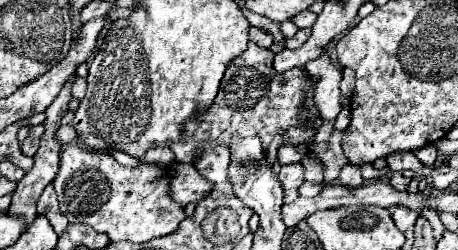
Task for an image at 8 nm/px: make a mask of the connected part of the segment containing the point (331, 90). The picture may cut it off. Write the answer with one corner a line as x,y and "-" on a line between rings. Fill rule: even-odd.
328,54
318,56
316,60
306,64
306,72
314,80
314,104
320,112
322,124
316,134
316,142
324,142
334,131
334,120
338,112
342,110
340,106
340,68
330,60

